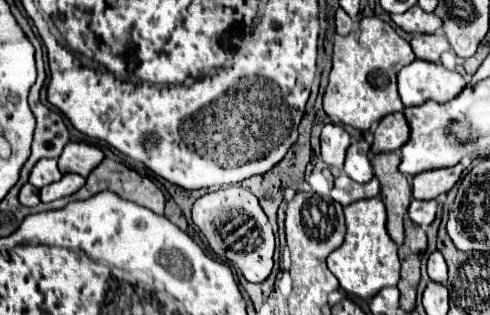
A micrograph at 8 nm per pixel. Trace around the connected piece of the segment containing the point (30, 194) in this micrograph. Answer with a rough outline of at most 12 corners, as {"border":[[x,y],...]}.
{"border":[[25,184],[19,192],[23,206],[37,206],[39,190]]}

